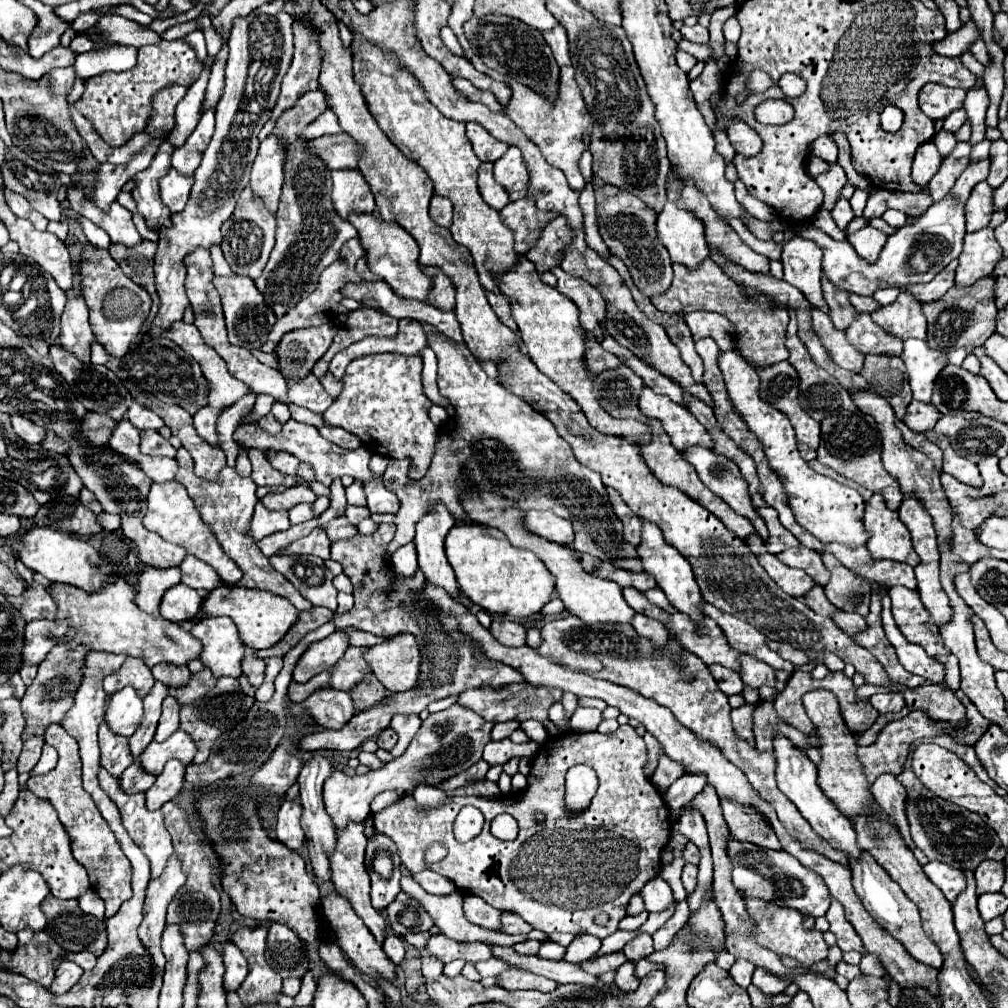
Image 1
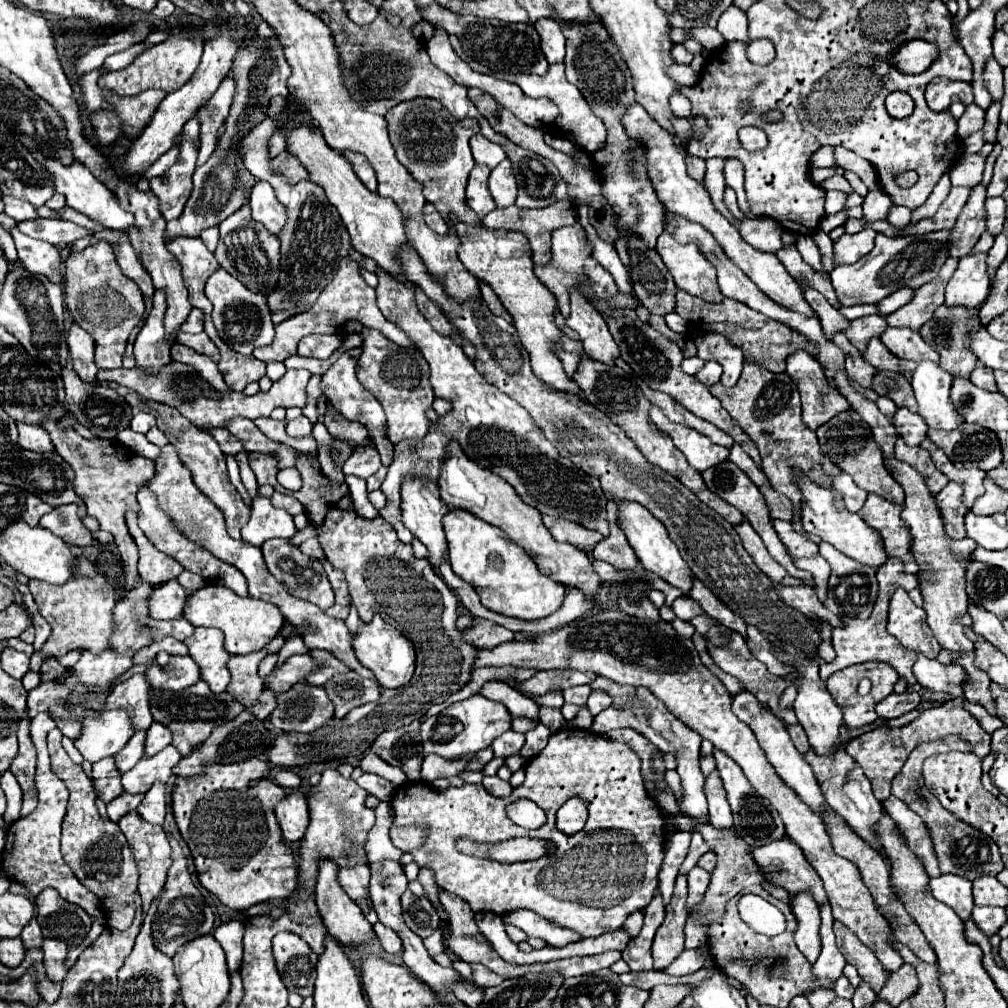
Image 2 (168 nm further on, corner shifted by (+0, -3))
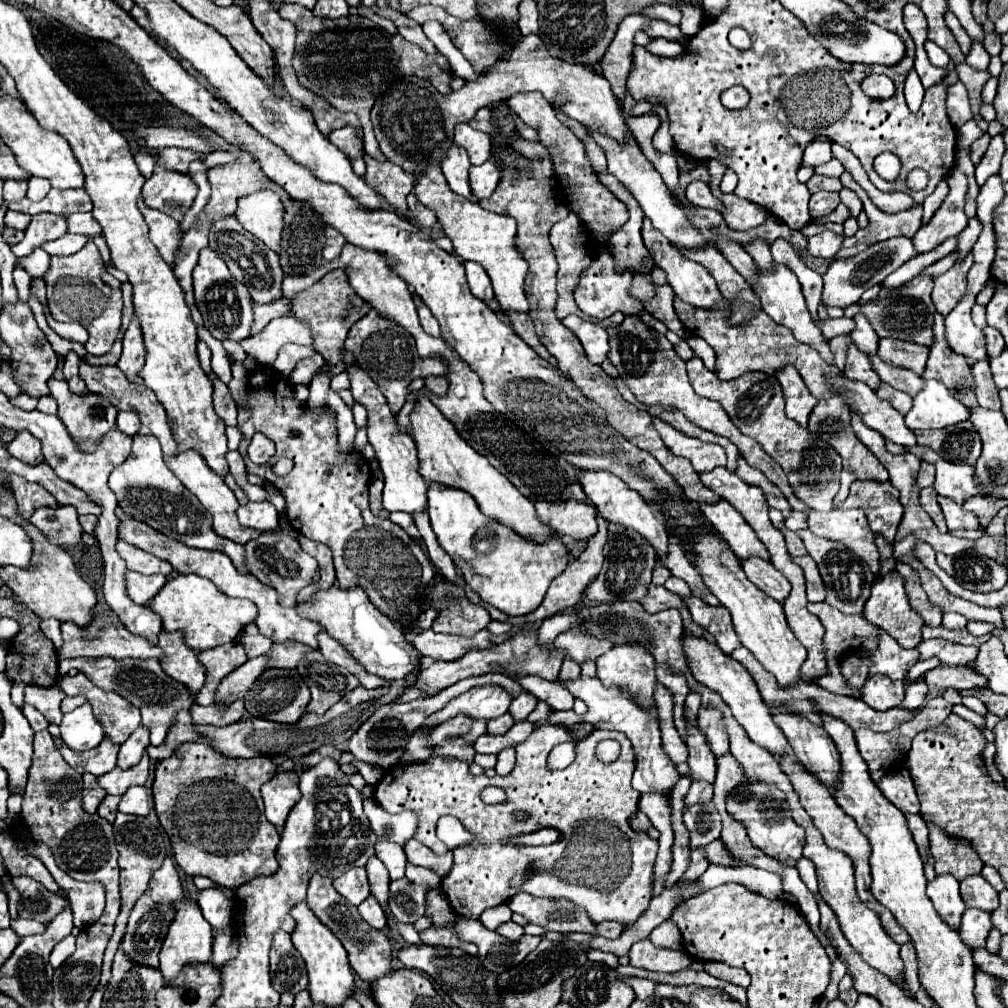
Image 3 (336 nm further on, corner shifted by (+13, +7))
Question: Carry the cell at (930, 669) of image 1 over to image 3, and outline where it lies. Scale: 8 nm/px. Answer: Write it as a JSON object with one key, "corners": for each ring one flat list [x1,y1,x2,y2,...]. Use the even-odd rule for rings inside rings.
{"corners":[[938,666,932,672,926,672,924,680,930,686,930,690,938,692,944,692,948,688,970,690,986,686,986,678,968,666]]}

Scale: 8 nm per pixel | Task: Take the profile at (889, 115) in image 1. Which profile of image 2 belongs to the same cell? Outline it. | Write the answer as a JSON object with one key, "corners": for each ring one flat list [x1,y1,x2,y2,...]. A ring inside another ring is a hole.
{"corners":[[891,92,887,96,887,112,893,118,907,118,913,112,913,100,905,92]]}

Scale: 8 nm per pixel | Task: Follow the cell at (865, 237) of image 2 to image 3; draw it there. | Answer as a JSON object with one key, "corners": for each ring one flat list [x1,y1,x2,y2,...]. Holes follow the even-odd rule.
{"corners":[[826,230,826,232,822,232,822,234,816,234,816,236,808,238,808,240,806,240,806,248,808,248,808,252,810,252,812,256,832,258,832,256,840,250,842,240,844,240,842,236,838,236,838,234,834,234,834,232]]}

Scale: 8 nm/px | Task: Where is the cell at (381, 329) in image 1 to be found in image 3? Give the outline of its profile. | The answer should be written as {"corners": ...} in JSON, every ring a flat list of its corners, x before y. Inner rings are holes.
{"corners":[[286,344,282,346,282,350,278,352,278,358,274,362,274,368,284,374,284,376,290,376,290,372,294,370,296,362,302,360,302,358,308,358,312,356,314,350,310,346,298,346,298,344]]}

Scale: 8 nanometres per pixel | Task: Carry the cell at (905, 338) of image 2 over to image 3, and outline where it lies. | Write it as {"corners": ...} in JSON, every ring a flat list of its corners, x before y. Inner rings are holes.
{"corners":[[880,340,878,348,878,358,882,358,890,366,898,368,910,368,918,376,924,372,926,358,928,358,928,348,918,346,912,342,900,342,900,340]]}

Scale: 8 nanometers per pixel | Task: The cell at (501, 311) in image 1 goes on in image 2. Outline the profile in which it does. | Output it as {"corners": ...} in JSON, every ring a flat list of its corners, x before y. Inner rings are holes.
{"corners":[[479,282,479,288,481,288,481,296,483,296,483,300,485,300,485,304,487,304,487,308,495,314,495,316,501,316,503,320,507,320,507,322,513,322,513,318,511,318,511,314,503,308,503,304,499,302,499,298,497,298,497,294,485,284,485,282]]}

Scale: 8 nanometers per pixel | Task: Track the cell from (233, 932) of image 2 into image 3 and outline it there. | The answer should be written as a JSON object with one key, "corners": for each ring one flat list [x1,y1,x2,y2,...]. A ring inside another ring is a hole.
{"corners":[[208,888,198,892,198,904,202,908,204,918,210,922,214,930,226,928,232,922,232,912,234,912,234,902,218,888]]}

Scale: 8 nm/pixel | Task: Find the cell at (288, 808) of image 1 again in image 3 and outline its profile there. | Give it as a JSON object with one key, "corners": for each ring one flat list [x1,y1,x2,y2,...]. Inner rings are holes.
{"corners":[[280,770,272,780,262,786,262,798,268,822,272,822,276,828,282,828,290,810,300,800,298,774]]}

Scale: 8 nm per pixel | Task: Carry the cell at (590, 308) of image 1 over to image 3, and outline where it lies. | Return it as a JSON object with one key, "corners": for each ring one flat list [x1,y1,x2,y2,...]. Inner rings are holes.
{"corners":[[568,316,562,320,562,324,566,328,570,328,580,338,580,342,582,342,592,364,602,364,606,360,610,344,608,344,608,334,600,324,584,322,578,316]]}

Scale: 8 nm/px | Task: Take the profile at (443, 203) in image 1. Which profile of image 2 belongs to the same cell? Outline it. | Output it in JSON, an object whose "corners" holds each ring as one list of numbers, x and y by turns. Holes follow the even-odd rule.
{"corners":[[425,204,425,208,423,208,423,216,425,216,425,222,427,222,427,226,431,228,431,230,435,230,437,234,447,234,449,232,449,226,447,226,447,222,441,218,441,214,437,212,437,208,433,206,433,204]]}

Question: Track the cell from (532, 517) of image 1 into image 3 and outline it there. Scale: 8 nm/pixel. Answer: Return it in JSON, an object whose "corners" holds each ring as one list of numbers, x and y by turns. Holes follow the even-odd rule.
{"corners":[[560,500,560,502,536,502,538,520,552,528,558,536,574,540,586,540,596,534,598,510,582,500]]}

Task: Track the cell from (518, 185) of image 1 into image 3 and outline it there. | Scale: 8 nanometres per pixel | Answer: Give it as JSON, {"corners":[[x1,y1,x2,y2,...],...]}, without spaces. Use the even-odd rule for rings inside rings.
{"corners":[[486,160,482,166,472,166,470,168,470,190,478,200,488,198,496,186,498,186,498,166,494,160]]}

